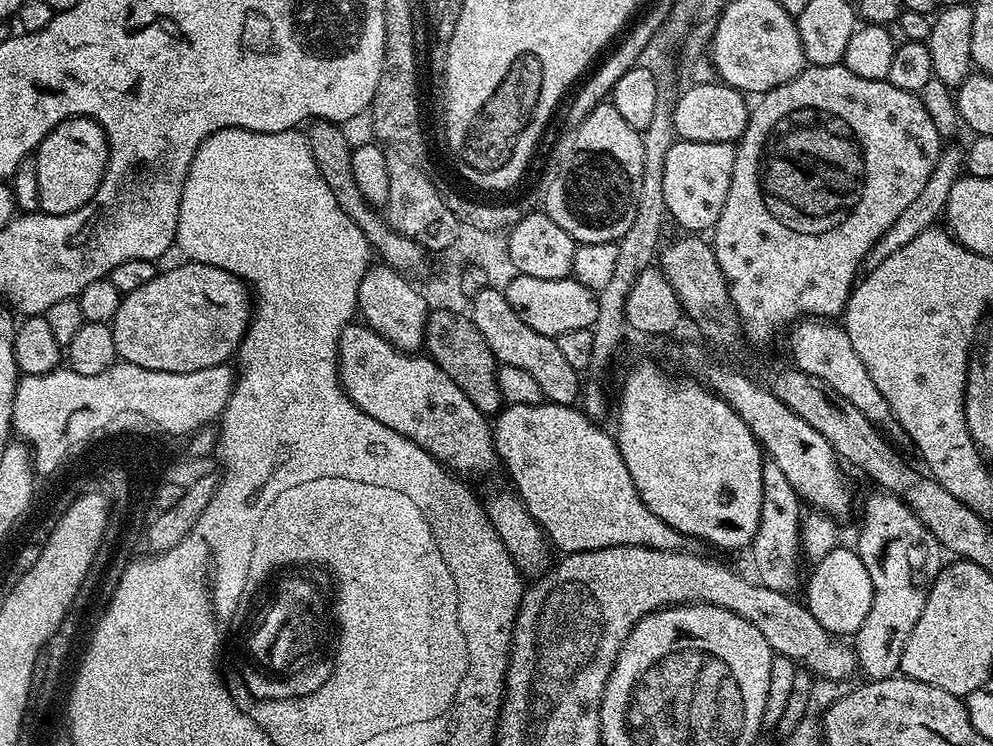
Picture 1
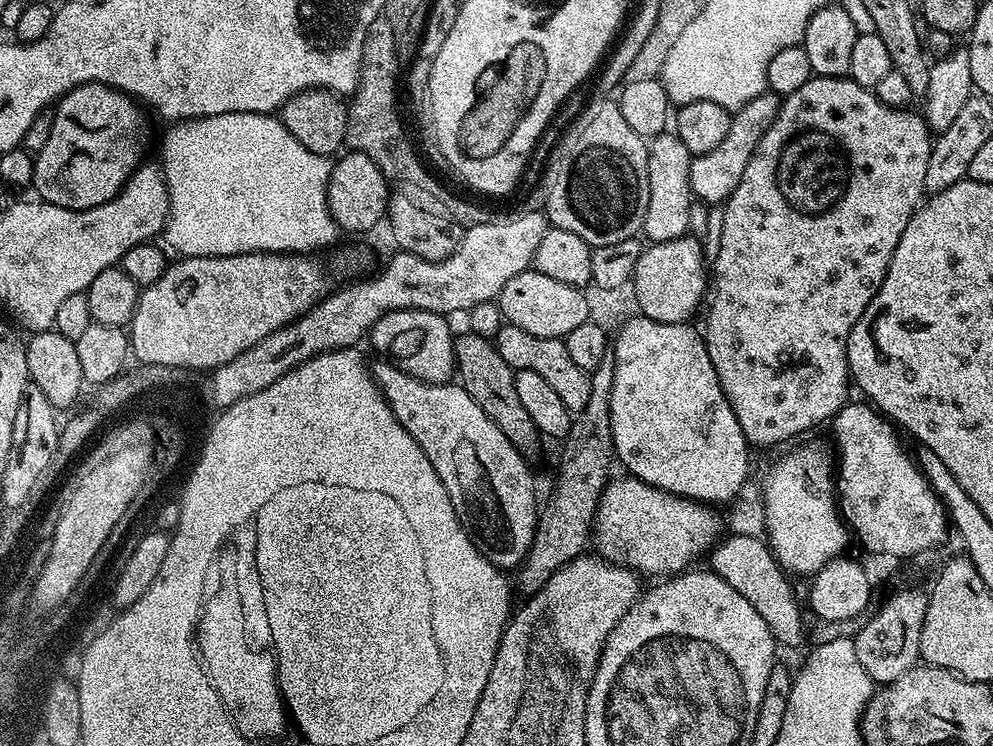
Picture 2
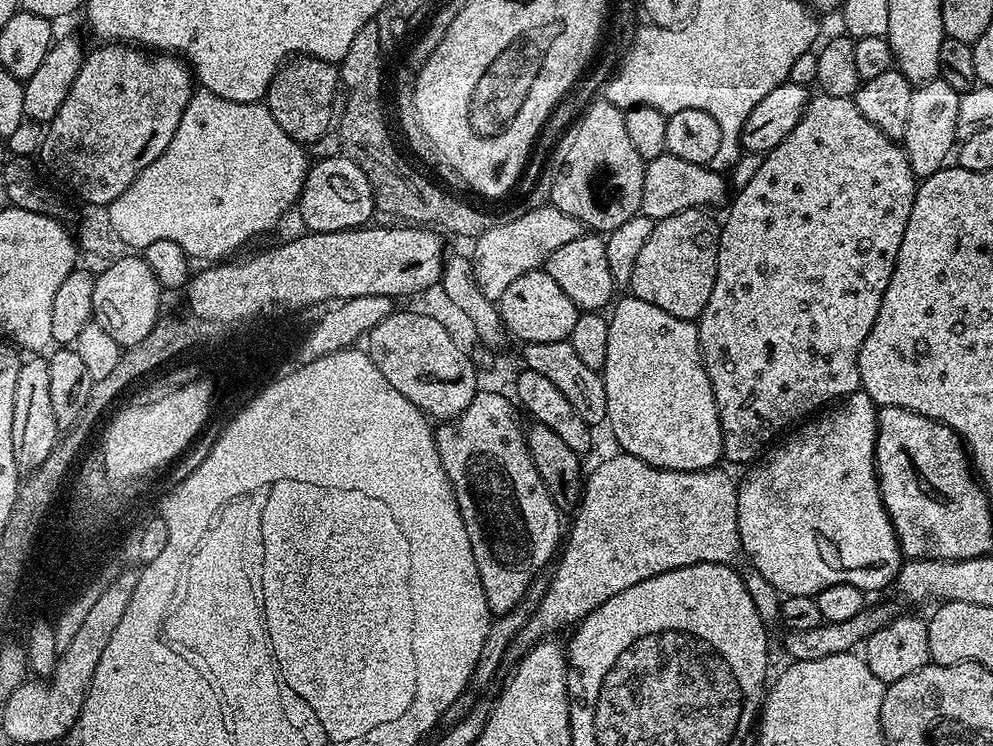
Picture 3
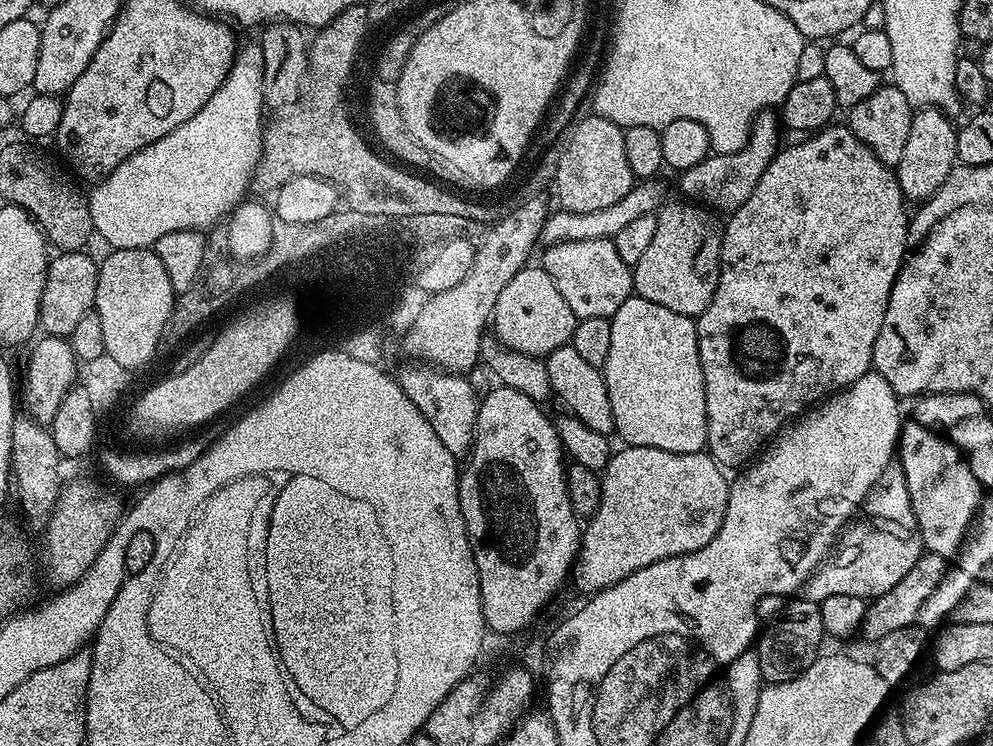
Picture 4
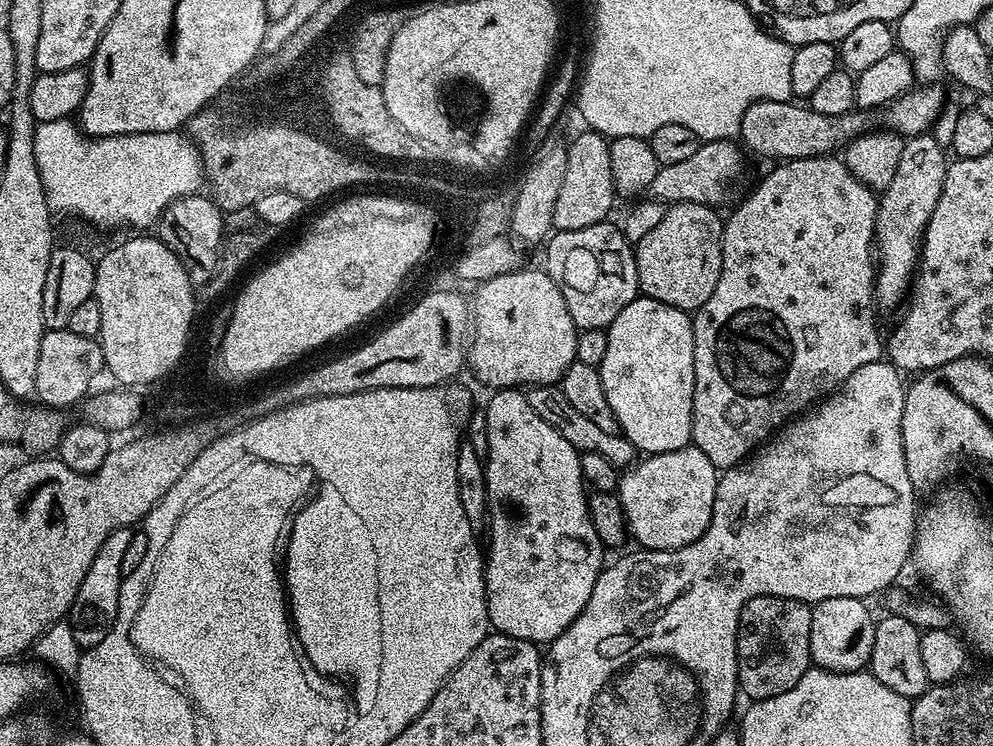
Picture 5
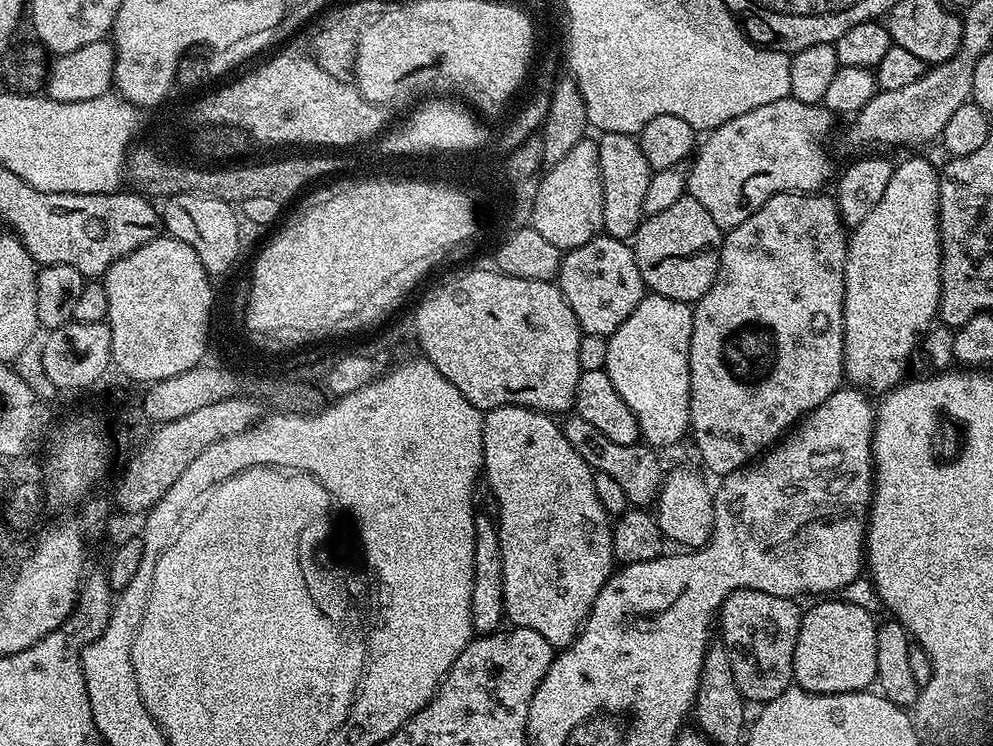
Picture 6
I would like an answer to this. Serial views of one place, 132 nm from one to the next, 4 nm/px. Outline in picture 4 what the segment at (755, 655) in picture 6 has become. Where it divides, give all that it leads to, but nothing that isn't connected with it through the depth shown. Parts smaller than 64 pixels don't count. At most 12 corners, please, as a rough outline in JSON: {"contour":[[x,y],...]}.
{"contour":[[765,596],[754,645],[761,681],[790,682],[826,633],[817,601]]}

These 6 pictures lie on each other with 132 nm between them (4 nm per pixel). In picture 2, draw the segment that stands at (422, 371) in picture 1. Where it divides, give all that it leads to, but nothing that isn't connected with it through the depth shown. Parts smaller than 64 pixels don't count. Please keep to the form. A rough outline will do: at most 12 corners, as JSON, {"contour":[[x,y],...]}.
{"contour":[[370,368],[476,548],[515,569],[529,461],[459,383]]}

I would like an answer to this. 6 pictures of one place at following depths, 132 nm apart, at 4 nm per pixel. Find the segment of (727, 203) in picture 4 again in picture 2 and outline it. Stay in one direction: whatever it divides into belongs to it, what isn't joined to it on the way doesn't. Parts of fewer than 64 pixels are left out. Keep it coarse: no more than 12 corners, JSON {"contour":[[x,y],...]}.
{"contour":[[673,131],[649,141],[647,241],[687,235],[690,153]]}

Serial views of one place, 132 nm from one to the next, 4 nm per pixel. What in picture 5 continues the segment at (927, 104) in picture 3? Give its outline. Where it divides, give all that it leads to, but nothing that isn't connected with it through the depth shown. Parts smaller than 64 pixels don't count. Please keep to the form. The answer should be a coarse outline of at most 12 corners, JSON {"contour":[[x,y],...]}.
{"contour":[[905,139],[876,206],[876,302],[903,305],[949,161]]}

